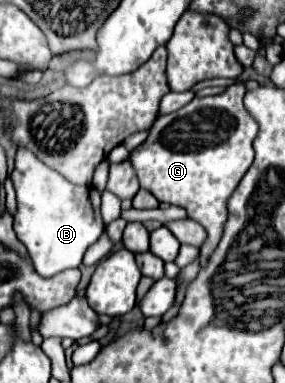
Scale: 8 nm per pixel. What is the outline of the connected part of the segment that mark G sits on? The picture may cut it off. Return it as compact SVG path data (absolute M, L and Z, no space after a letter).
M233 84L217 96L193 98L181 110L161 116L153 124L147 140L139 148L135 148L131 154L131 162L137 170L141 188L149 190L159 202L167 202L167 204L185 208L187 216L193 218L195 222L199 222L207 230L207 240L201 246L201 266L205 266L209 254L215 250L215 246L223 234L223 226L227 220L227 198L237 188L243 174L249 170L251 144L259 132L259 124L243 106L243 94L245 94L245 86Z

